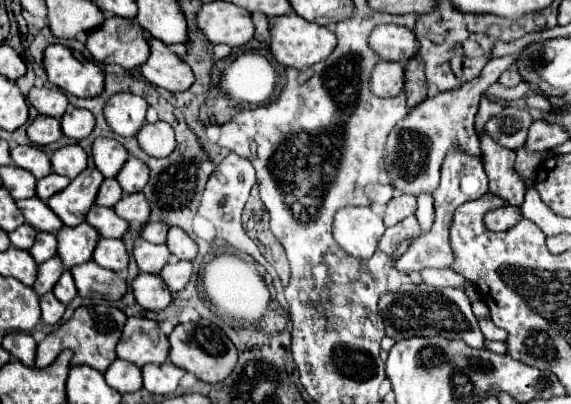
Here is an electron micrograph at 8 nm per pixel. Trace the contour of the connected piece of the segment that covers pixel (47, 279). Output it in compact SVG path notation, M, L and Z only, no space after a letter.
M51 258L51 260L47 260L47 262L43 262L41 266L39 266L39 274L37 274L37 282L33 284L33 288L37 290L37 294L39 296L43 296L43 294L47 294L47 292L51 292L53 290L53 286L57 284L57 280L61 278L61 274L65 272L65 266L63 266L63 262L61 262L61 258Z

